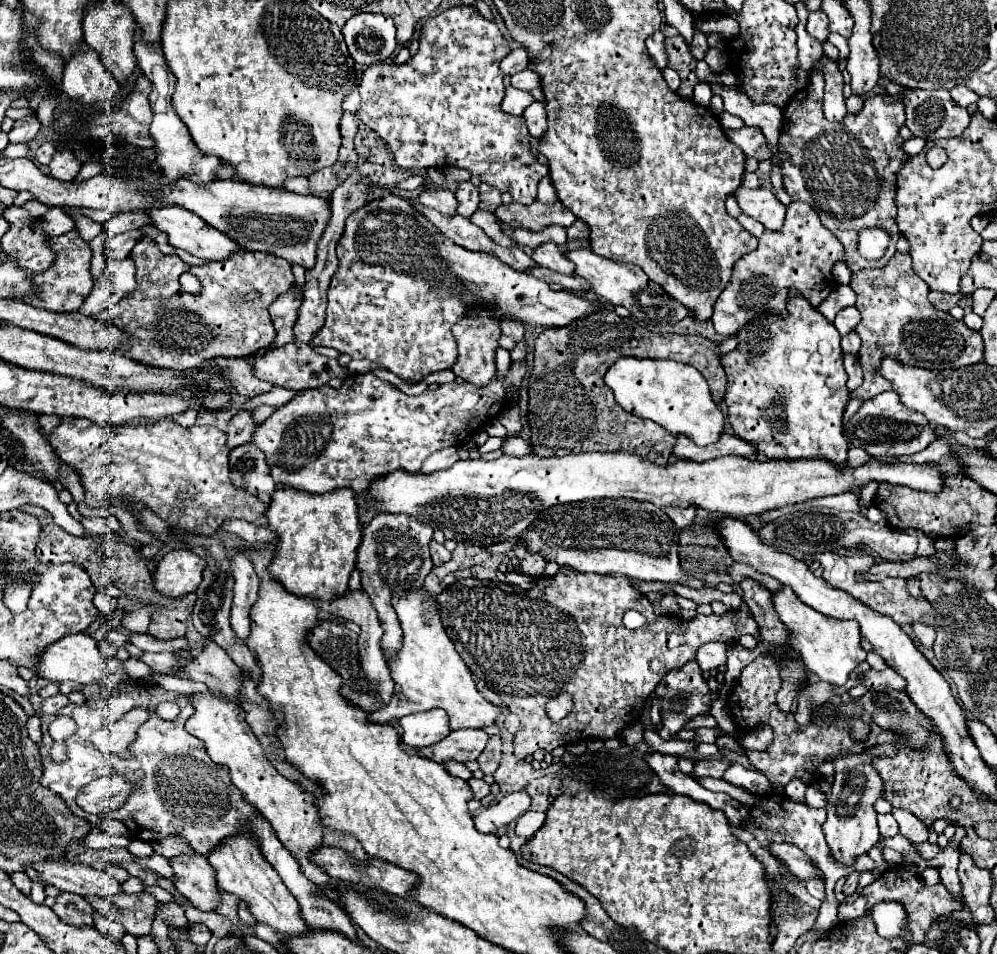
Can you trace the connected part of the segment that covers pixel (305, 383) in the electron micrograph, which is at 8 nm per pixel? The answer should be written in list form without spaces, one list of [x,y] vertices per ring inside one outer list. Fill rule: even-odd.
[[[294,340],[286,346],[280,346],[280,348],[272,348],[272,350],[268,350],[268,354],[254,358],[252,372],[260,380],[266,380],[274,386],[282,386],[282,388],[290,388],[290,390],[318,388],[318,386],[328,384],[330,378],[342,378],[344,380],[348,376],[348,370],[342,368],[338,364],[338,360],[318,354],[318,352],[314,352],[312,346],[298,342],[298,340]]]

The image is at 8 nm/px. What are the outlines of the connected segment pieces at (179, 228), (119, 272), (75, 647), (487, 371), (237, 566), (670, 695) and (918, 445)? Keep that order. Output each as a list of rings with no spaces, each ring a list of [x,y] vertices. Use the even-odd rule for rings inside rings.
[[[162,206],[162,208],[152,208],[150,212],[152,224],[162,230],[164,234],[168,234],[168,240],[174,248],[186,250],[188,254],[202,258],[202,260],[212,260],[212,262],[224,262],[228,260],[234,252],[242,250],[242,246],[238,242],[234,242],[232,238],[228,238],[226,234],[222,234],[220,230],[214,230],[214,226],[206,224],[202,218],[198,218],[196,214],[190,214],[188,210],[182,210],[178,206]]]
[[[128,256],[124,260],[108,260],[100,278],[94,282],[94,288],[86,302],[80,306],[80,314],[94,316],[104,308],[114,306],[124,296],[136,290],[136,266]]]
[[[70,634],[66,638],[60,638],[56,640],[54,644],[46,646],[44,652],[38,656],[38,676],[40,678],[46,678],[50,682],[64,682],[64,680],[76,680],[80,684],[92,684],[92,682],[98,682],[98,684],[104,684],[104,686],[118,686],[122,682],[128,682],[130,678],[126,676],[124,668],[122,668],[122,662],[120,660],[114,660],[112,666],[116,668],[112,674],[104,676],[104,662],[102,662],[102,654],[96,646],[96,642],[92,640],[92,636],[88,634]]]
[[[486,308],[470,310],[452,326],[452,334],[458,344],[458,362],[452,366],[452,372],[474,386],[486,386],[496,374],[494,352],[498,348],[498,338],[500,338],[500,322],[494,318],[494,310]]]
[[[234,552],[232,556],[234,572],[234,600],[232,600],[232,628],[238,638],[246,640],[250,634],[250,606],[258,598],[258,576],[246,552]]]
[[[688,662],[686,666],[678,668],[678,670],[672,670],[670,674],[666,674],[660,682],[660,686],[654,690],[656,692],[656,698],[660,702],[660,714],[662,714],[662,728],[658,730],[660,738],[662,740],[670,740],[676,732],[682,730],[682,726],[698,716],[698,714],[704,714],[710,710],[710,690],[708,690],[708,684],[704,682],[702,678],[702,670],[698,666],[698,662]]]
[[[882,392],[870,398],[860,406],[860,410],[846,422],[844,426],[846,438],[852,446],[858,446],[866,450],[870,456],[902,456],[902,454],[916,454],[924,450],[934,438],[934,428],[926,418],[918,412],[908,410],[898,402],[898,394],[894,392]]]

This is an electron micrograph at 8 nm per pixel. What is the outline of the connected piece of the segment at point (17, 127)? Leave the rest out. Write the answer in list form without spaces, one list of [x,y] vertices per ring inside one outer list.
[[[32,114],[30,116],[30,122],[26,122],[26,120],[16,120],[14,122],[14,128],[10,130],[10,142],[30,142],[34,136],[36,136],[36,132],[40,130],[40,122],[38,122],[38,118],[36,118],[36,114]]]

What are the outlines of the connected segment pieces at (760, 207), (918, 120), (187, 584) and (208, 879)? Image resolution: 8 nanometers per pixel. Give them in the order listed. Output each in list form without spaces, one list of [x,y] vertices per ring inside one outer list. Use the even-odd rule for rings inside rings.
[[[740,186],[734,192],[734,198],[738,200],[742,214],[756,218],[758,222],[764,224],[764,228],[768,228],[768,230],[782,228],[784,216],[786,216],[786,206],[774,196],[774,192],[764,190],[764,188],[750,190],[750,188]]]
[[[902,90],[902,104],[906,108],[906,128],[924,140],[940,140],[954,138],[962,134],[970,124],[970,114],[966,108],[958,106],[948,90]]]
[[[188,550],[168,552],[156,566],[154,590],[168,598],[182,598],[198,588],[202,580],[202,562]]]
[[[178,854],[170,858],[170,866],[174,870],[174,886],[186,896],[198,910],[210,912],[218,902],[214,868],[202,854]]]

